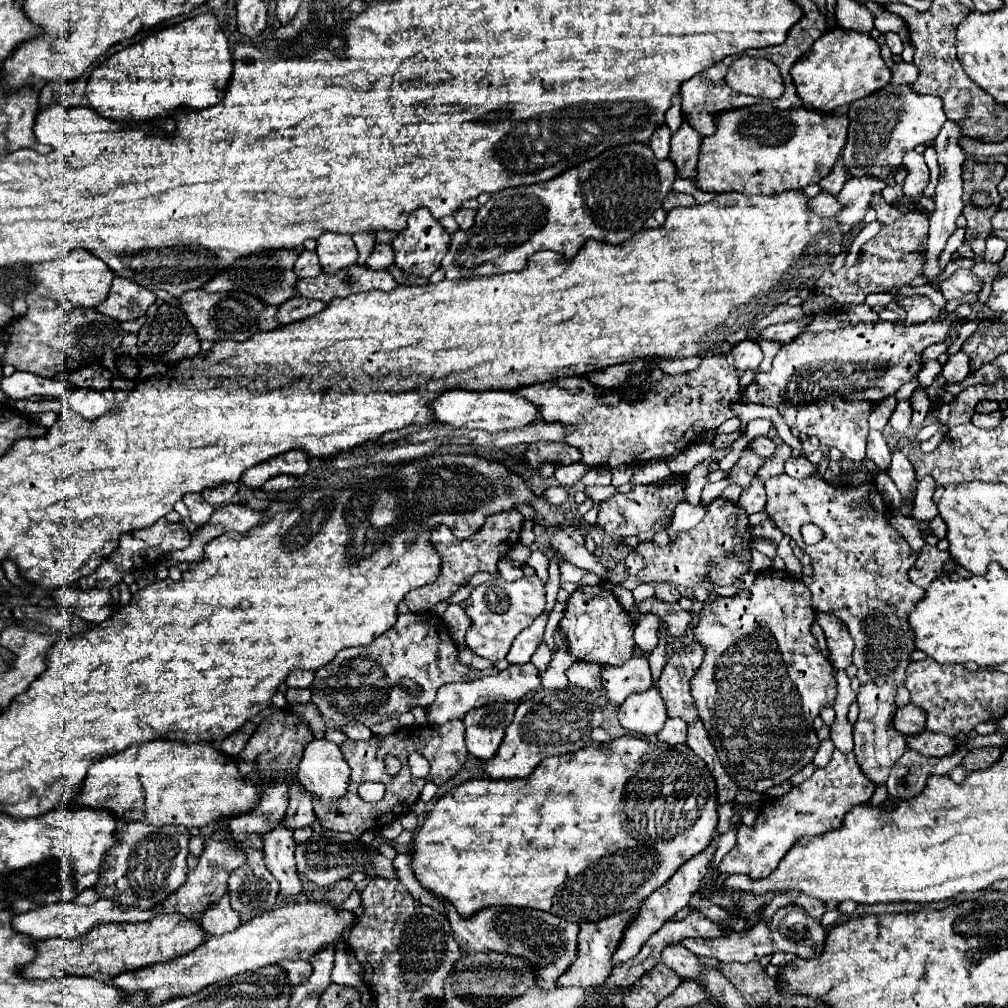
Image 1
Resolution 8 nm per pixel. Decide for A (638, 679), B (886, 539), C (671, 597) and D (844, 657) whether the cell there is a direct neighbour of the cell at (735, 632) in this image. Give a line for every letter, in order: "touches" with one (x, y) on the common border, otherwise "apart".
A: apart
B: touches (810, 597)
C: apart
D: touches (831, 662)

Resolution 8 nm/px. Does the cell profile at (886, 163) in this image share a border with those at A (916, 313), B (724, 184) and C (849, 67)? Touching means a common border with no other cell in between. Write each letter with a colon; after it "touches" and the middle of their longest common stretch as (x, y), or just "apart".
A: apart
B: touches (847, 133)
C: touches (870, 94)

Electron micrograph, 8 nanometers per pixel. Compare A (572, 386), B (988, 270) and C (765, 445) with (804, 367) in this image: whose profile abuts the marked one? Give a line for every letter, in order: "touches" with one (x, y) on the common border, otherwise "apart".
A: touches (743, 395)
B: apart
C: apart

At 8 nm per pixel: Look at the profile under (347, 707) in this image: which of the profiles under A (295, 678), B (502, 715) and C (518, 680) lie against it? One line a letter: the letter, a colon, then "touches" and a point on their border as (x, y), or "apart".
A: touches (311, 681)
B: apart
C: touches (458, 682)

